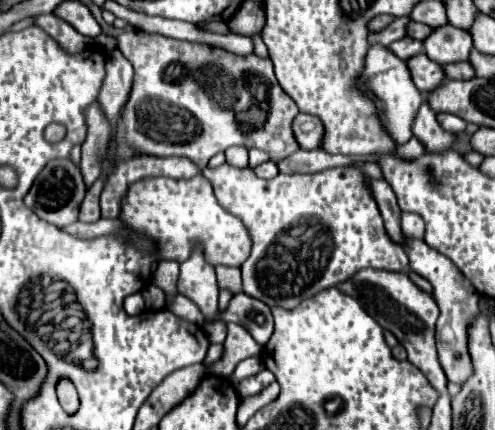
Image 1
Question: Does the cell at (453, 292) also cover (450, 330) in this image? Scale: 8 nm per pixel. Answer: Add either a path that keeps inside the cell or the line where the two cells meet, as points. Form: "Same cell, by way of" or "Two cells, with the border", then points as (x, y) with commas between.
Same cell, by way of (446, 313), (439, 329)

